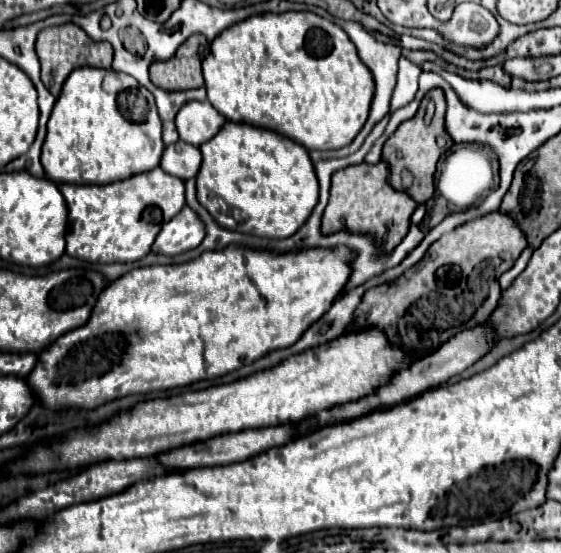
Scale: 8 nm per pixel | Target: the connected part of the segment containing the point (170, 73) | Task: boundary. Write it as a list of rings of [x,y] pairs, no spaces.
[[[203,35],[189,37],[169,61],[151,65],[151,83],[163,91],[187,91],[203,87],[201,61],[209,53],[209,43]]]

